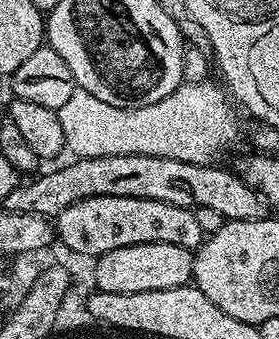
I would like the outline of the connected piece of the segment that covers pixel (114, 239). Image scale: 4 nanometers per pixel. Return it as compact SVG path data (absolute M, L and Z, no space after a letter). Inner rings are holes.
M90 197L73 203L57 218L57 237L67 249L80 253L83 257L96 259L106 252L121 247L131 247L143 243L173 243L179 247L196 250L205 240L205 235L197 223L194 212L185 207L173 207L173 203L157 203L153 199L133 199L132 197Z

